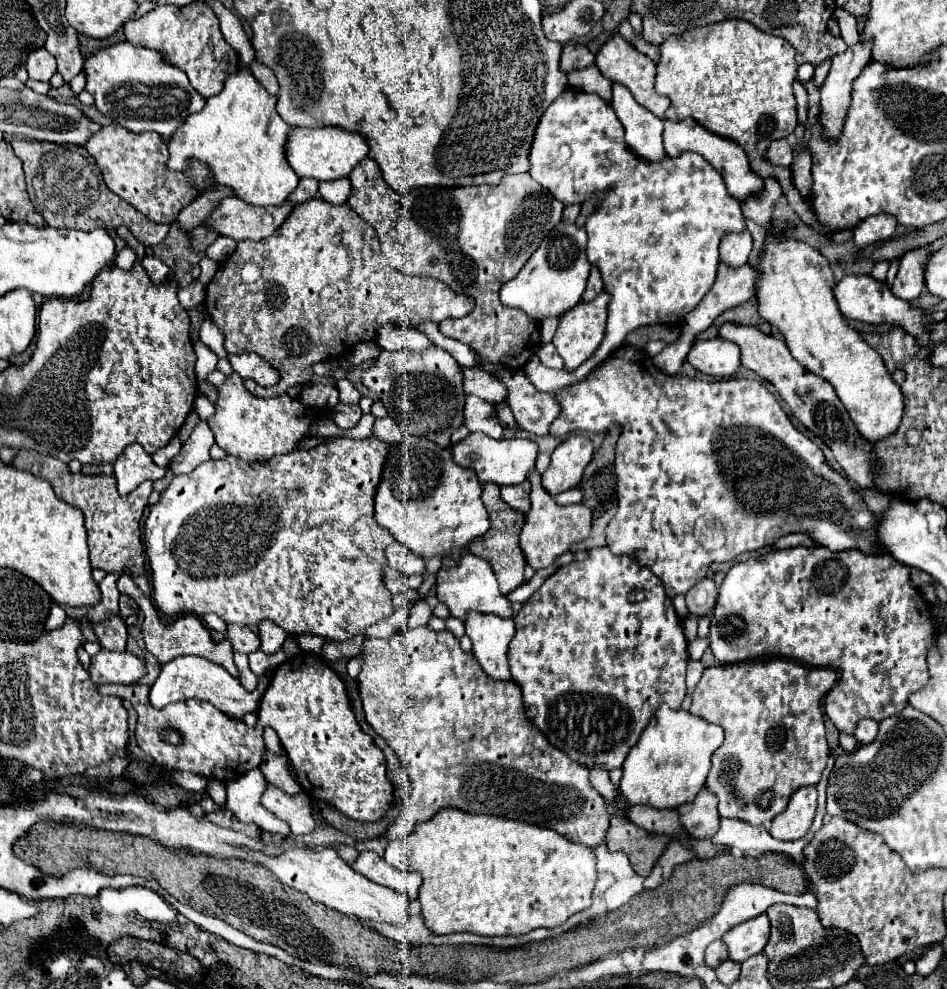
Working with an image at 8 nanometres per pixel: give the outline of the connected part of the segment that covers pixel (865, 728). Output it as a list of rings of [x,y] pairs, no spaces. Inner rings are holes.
[[[861,719],[859,729],[855,731],[855,737],[859,743],[871,743],[875,737],[877,737],[877,731],[879,731],[879,723],[877,721],[871,721],[871,719]]]

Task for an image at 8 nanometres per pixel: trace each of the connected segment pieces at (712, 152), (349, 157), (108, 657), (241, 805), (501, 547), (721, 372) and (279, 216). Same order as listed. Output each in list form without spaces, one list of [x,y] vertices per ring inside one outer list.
[[[683,119],[683,121],[665,121],[665,131],[663,131],[663,145],[665,145],[665,153],[667,155],[679,155],[681,151],[695,151],[701,157],[705,157],[705,161],[709,161],[709,165],[713,165],[713,169],[717,169],[717,173],[721,173],[729,193],[739,199],[745,201],[749,197],[759,197],[761,189],[763,189],[763,179],[757,177],[753,173],[753,169],[749,169],[749,161],[745,157],[745,151],[737,145],[733,145],[733,141],[729,141],[727,137],[717,137],[715,133],[709,133],[707,129],[703,129],[701,125],[697,125],[693,119]]]
[[[295,127],[289,135],[287,143],[287,157],[289,165],[299,177],[313,177],[317,181],[335,181],[341,177],[349,177],[353,167],[361,163],[369,153],[369,145],[361,133],[353,133],[347,129],[335,127],[317,127],[317,129],[305,129]]]
[[[101,649],[95,657],[91,657],[89,675],[95,685],[101,683],[137,683],[147,675],[145,661],[137,655],[123,651],[105,651]]]
[[[259,769],[247,771],[241,777],[227,782],[225,788],[226,809],[231,809],[239,821],[255,823],[269,833],[279,833],[285,837],[289,835],[289,825],[285,825],[285,821],[277,819],[259,803],[261,793],[265,789],[265,777]]]
[[[487,483],[483,487],[483,503],[489,511],[489,519],[491,519],[491,527],[489,531],[479,537],[479,539],[473,539],[471,545],[469,545],[469,551],[473,551],[475,555],[487,559],[491,565],[493,565],[493,571],[499,579],[499,589],[503,595],[511,593],[515,587],[519,587],[523,583],[523,569],[525,569],[525,557],[523,557],[523,551],[519,547],[519,531],[525,523],[525,515],[523,513],[517,513],[515,509],[509,509],[509,505],[505,505],[505,501],[501,501],[501,495],[499,495],[499,487],[493,485],[493,483]]]
[[[721,337],[709,341],[695,341],[685,361],[693,369],[713,377],[729,377],[741,367],[739,347]]]
[[[227,197],[221,201],[213,217],[207,219],[207,225],[219,235],[235,241],[261,241],[263,237],[271,237],[281,227],[293,207],[293,201],[285,201],[279,207],[259,207],[245,205],[245,201],[237,201],[237,197]]]

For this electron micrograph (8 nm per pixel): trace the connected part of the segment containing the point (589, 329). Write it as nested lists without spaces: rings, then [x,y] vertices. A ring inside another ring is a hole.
[[[603,289],[593,301],[579,301],[569,313],[561,315],[557,331],[555,331],[555,337],[553,337],[553,345],[557,347],[557,353],[561,355],[567,371],[577,369],[585,359],[589,359],[593,355],[593,351],[603,341],[607,313],[609,313],[609,301],[611,301],[611,297]]]

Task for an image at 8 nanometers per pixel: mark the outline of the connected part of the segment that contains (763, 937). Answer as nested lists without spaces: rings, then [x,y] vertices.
[[[765,913],[755,917],[753,921],[743,921],[723,937],[729,949],[729,959],[737,963],[749,959],[751,955],[761,953],[767,939],[769,939],[769,917]]]

